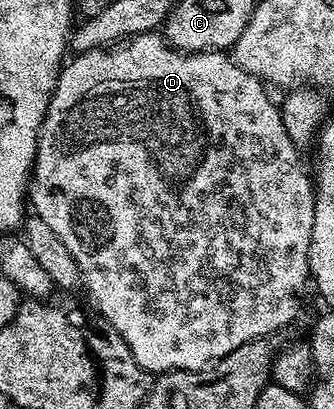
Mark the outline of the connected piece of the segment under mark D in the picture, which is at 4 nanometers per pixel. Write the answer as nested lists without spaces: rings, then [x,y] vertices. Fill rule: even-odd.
[[[158,32],[142,33],[136,37],[129,37],[122,43],[116,43],[105,49],[90,49],[87,53],[81,53],[72,56],[72,58],[72,61],[70,58],[60,68],[59,75],[55,78],[55,89],[51,93],[51,102],[47,108],[45,119],[39,128],[33,180],[29,185],[29,205],[30,208],[31,205],[35,208],[32,209],[34,216],[45,219],[45,223],[49,223],[49,227],[53,227],[53,231],[61,238],[61,243],[65,243],[65,247],[69,247],[69,255],[73,255],[73,259],[77,259],[79,276],[85,289],[87,285],[88,295],[95,300],[95,305],[99,308],[100,315],[107,320],[104,322],[110,328],[115,329],[117,335],[121,335],[121,339],[125,339],[129,351],[133,351],[133,359],[137,359],[137,363],[141,363],[141,367],[152,375],[171,373],[175,369],[198,371],[199,369],[206,369],[207,366],[215,364],[216,361],[220,361],[222,357],[229,355],[229,351],[237,351],[237,347],[241,347],[241,343],[249,343],[257,340],[259,337],[270,338],[272,335],[275,335],[271,333],[285,328],[298,315],[299,308],[303,305],[302,293],[309,289],[309,278],[311,275],[309,243],[313,239],[315,187],[312,174],[309,172],[309,169],[307,173],[302,159],[299,158],[299,153],[301,153],[300,146],[295,145],[293,139],[289,139],[289,131],[285,131],[285,123],[283,122],[280,106],[276,102],[274,105],[271,102],[270,95],[267,94],[269,92],[268,86],[251,73],[246,73],[226,52],[183,53],[180,49],[175,49],[169,44],[166,37]]]

